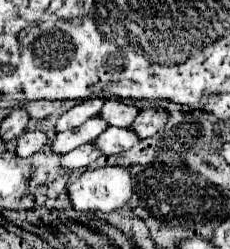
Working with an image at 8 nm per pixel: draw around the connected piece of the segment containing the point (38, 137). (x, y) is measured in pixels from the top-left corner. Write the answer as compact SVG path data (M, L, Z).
M24 132L20 138L18 138L18 146L16 146L16 154L20 158L28 158L36 152L40 152L44 146L48 144L48 138L44 132Z

